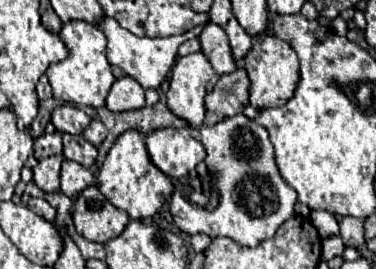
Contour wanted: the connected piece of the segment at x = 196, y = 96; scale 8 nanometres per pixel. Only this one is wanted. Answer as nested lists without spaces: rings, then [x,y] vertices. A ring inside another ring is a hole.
[[[191,53],[187,57],[179,57],[167,91],[167,107],[189,123],[189,127],[199,129],[205,117],[205,95],[215,87],[219,75],[207,61],[207,57],[199,53]]]

